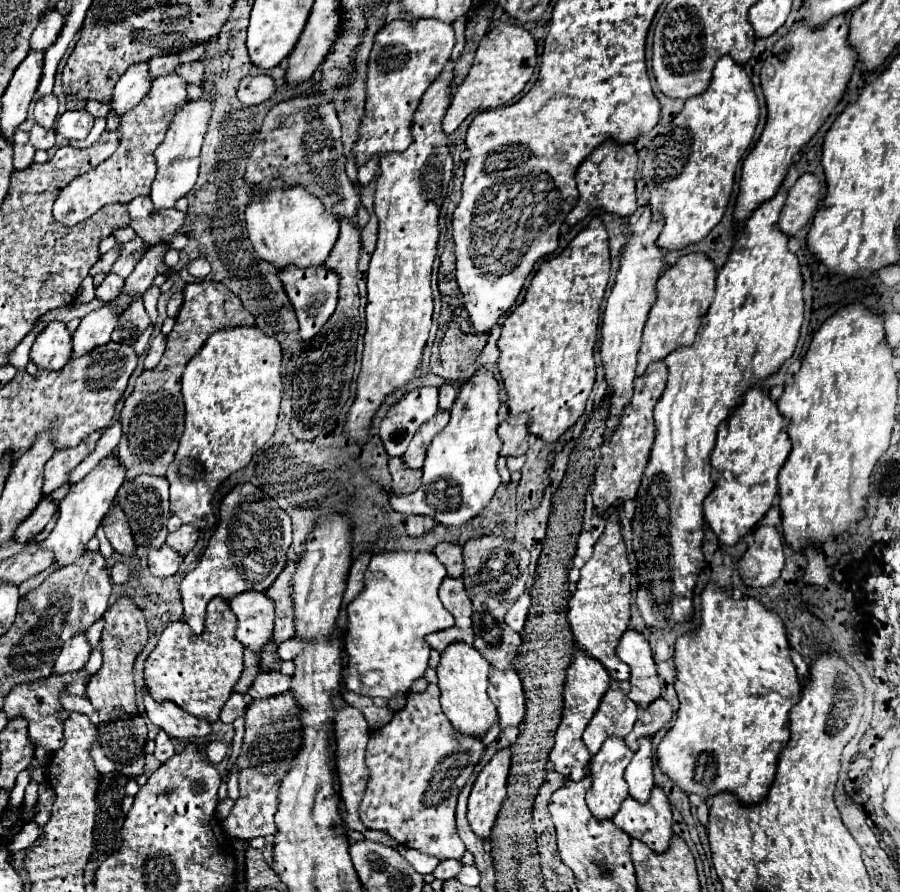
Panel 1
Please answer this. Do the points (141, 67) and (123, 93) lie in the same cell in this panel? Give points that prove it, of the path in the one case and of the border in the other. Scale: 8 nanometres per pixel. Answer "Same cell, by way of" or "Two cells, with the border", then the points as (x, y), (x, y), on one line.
Same cell, by way of (123, 92)

